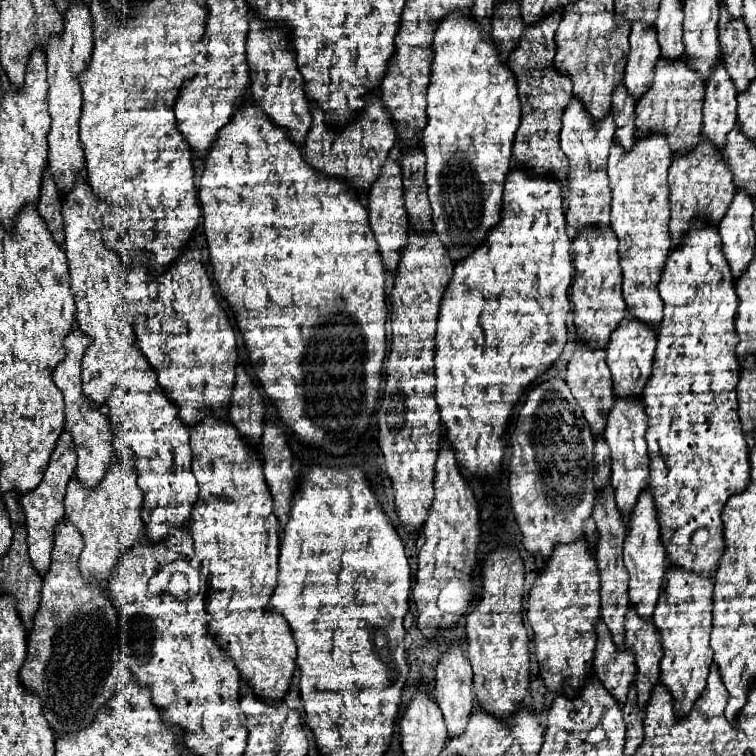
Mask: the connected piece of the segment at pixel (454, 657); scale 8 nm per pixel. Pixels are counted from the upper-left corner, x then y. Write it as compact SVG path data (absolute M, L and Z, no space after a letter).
M454 643L440 659L438 669L436 669L436 703L442 709L446 727L448 727L448 737L458 737L464 733L464 727L468 723L468 717L474 709L474 693L472 693L472 667L470 661L464 657L464 643Z

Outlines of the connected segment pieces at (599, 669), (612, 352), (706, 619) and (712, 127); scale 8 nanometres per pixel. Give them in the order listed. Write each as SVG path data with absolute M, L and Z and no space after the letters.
M604 621L596 627L598 633L598 645L594 655L594 677L604 683L606 691L616 697L620 705L626 703L626 695L630 685L636 679L636 663L632 653L626 653L626 649L616 649L612 635Z
M626 317L620 327L612 333L608 349L606 349L606 363L612 371L612 383L614 383L614 395L616 397L640 397L644 391L644 385L648 377L652 375L652 359L656 349L656 333L648 325L642 325L640 321L632 321Z
M668 567L660 601L654 611L652 623L662 635L664 651L660 661L660 681L670 689L678 719L690 713L692 705L706 689L706 679L712 667L712 649L708 643L712 629L712 589L714 581L710 577L700 577L698 573L690 573L680 567Z
M720 63L706 83L702 135L708 137L708 141L712 141L716 149L724 149L726 135L734 129L736 121L736 89L724 65Z

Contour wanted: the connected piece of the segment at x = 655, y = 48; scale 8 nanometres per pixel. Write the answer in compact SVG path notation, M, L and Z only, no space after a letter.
M632 25L630 33L630 53L626 59L626 75L624 85L636 101L640 101L640 93L652 85L652 65L656 65L656 57L660 55L660 45L656 41L654 29L644 29L646 25Z

